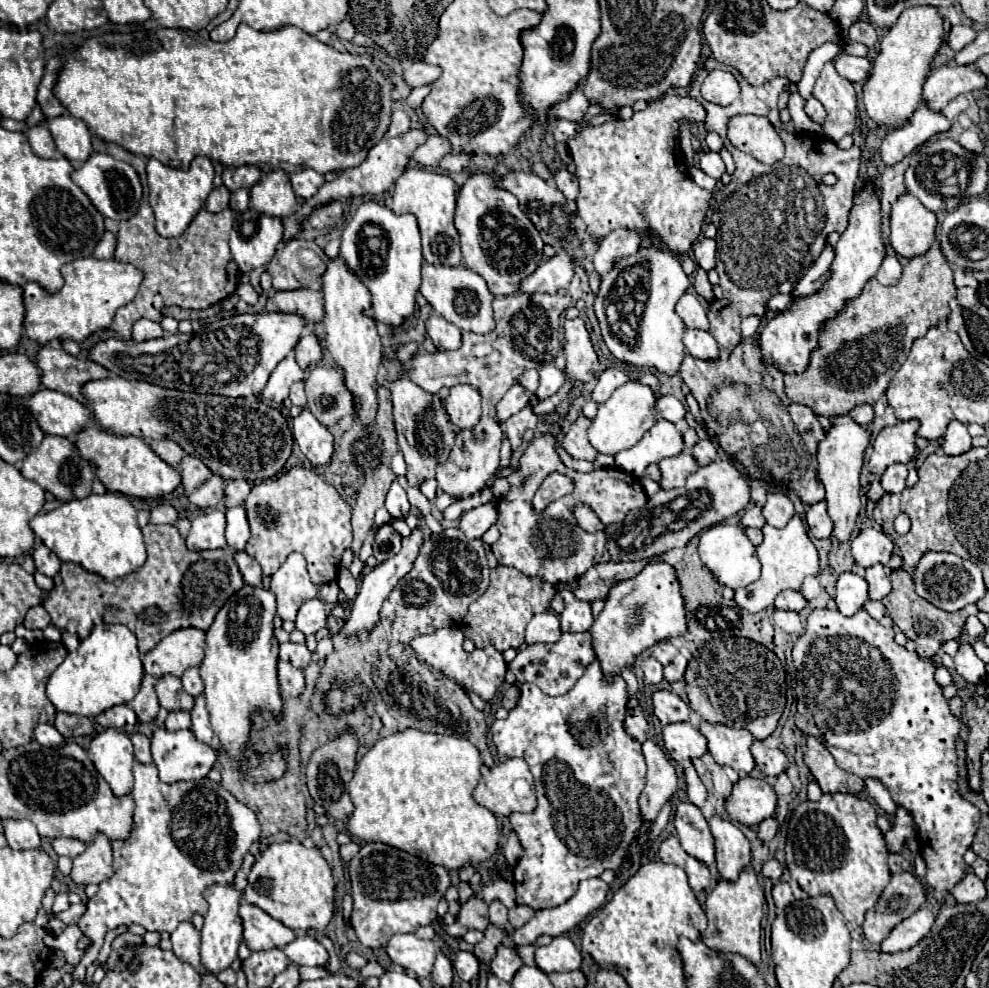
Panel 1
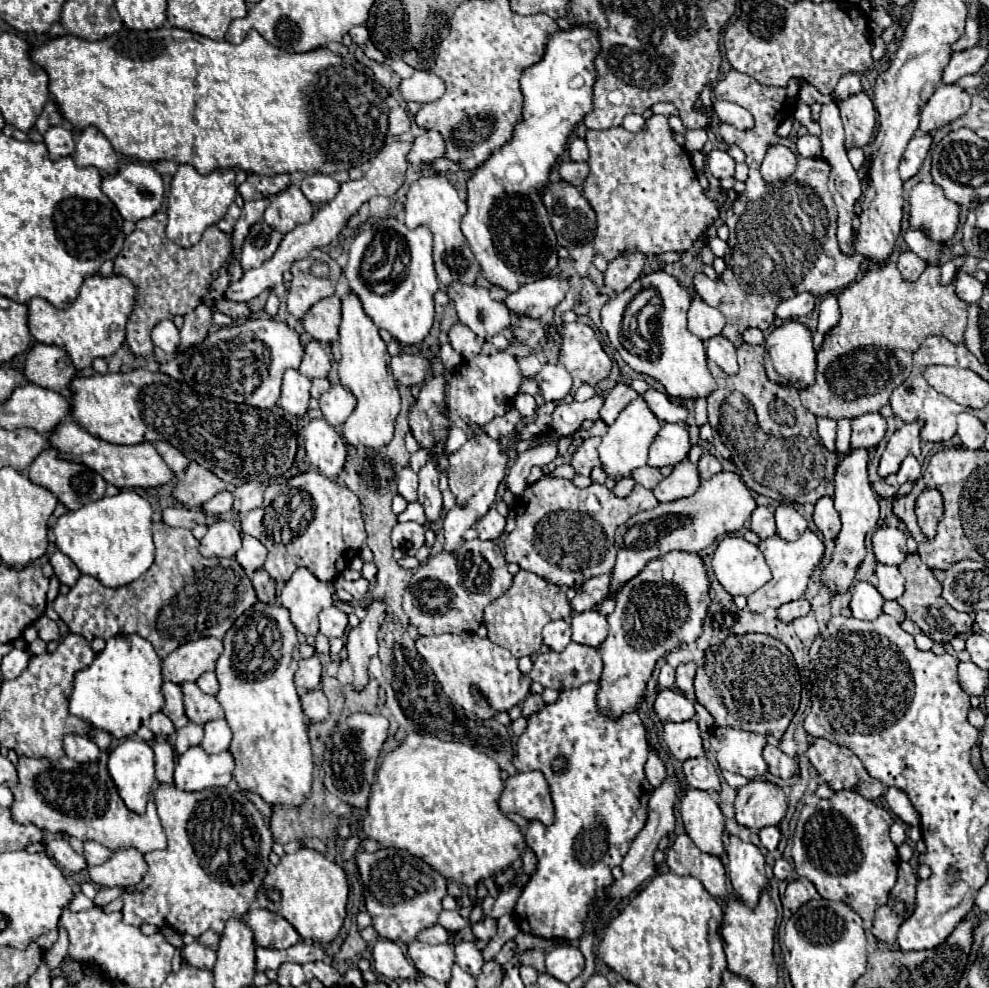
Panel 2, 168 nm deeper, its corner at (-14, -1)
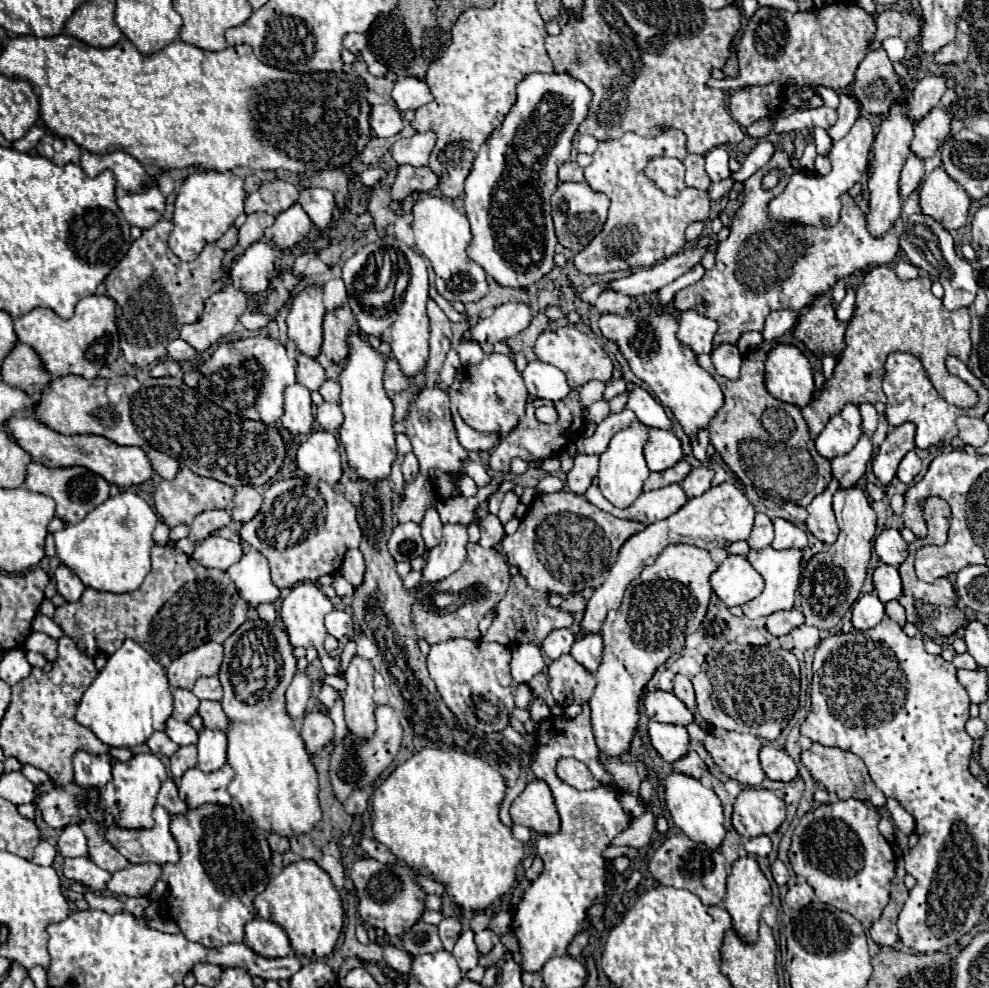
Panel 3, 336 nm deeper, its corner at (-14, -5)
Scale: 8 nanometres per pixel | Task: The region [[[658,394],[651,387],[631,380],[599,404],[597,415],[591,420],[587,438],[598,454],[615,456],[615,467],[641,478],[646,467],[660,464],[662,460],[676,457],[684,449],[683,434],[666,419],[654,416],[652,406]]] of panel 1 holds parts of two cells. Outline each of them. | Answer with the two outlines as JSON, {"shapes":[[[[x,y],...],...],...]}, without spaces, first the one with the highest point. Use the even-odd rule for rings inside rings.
{"shapes":[[[[633,379],[616,389],[608,400],[599,404],[597,415],[591,420],[587,438],[593,450],[598,454],[615,456],[620,451],[636,446],[644,433],[656,424],[657,417],[654,416],[652,406],[657,396],[651,387]]],[[[657,418],[656,424],[644,433],[638,444],[615,455],[615,467],[641,478],[646,467],[676,457],[684,449],[683,434],[666,419]]]]}

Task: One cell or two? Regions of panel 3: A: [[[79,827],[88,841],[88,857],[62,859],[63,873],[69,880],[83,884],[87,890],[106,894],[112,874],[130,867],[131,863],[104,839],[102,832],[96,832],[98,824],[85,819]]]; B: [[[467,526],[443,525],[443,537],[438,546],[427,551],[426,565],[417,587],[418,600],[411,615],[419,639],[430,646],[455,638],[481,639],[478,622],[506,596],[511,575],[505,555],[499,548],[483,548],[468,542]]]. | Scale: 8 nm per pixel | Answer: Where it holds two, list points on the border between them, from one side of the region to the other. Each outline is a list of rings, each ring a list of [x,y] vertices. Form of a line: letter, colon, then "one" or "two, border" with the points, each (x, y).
A: two, border (88, 857), (99, 867), (106, 869), (111, 874)
B: two, border (468, 542), (465, 559), (457, 569), (440, 581), (420, 586)

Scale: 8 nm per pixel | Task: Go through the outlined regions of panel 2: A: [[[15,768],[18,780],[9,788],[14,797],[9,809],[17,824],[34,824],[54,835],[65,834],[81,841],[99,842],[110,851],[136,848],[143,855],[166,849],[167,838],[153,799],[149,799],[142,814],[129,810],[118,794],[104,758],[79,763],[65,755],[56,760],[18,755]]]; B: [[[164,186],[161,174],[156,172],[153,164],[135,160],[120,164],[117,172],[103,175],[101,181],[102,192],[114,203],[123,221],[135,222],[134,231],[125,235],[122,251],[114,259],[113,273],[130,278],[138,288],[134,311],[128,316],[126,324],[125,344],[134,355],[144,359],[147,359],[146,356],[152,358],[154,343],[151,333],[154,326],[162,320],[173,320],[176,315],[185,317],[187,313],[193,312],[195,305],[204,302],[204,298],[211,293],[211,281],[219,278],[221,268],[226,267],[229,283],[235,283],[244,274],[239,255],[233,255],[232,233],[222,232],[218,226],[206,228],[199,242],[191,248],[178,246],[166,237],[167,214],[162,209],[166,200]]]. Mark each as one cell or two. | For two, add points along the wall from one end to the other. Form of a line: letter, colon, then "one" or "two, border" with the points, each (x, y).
A: one
B: two, border (162, 209), (148, 216), (135, 222)

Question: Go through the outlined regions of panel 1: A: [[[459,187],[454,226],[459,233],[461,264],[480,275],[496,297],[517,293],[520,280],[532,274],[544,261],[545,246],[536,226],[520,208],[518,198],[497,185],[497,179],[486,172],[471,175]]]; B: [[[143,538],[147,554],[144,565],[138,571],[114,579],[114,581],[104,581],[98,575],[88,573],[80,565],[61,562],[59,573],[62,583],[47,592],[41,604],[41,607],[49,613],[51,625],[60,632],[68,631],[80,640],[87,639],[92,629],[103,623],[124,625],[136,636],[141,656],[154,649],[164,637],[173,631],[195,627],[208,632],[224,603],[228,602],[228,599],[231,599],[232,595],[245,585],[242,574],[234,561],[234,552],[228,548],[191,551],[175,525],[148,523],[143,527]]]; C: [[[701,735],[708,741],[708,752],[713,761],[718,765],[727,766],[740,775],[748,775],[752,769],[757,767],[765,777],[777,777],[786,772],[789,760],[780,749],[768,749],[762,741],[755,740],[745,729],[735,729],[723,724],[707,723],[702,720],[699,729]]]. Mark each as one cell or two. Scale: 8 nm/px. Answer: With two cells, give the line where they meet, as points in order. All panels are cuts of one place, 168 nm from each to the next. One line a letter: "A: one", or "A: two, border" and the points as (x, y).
A: one
B: one
C: two, border (755, 740), (750, 745), (755, 766)

